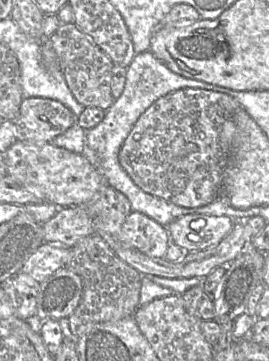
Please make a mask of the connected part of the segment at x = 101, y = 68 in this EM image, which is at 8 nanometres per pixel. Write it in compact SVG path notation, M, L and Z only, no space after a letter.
M61 23L49 37L59 60L59 66L76 100L84 107L106 111L115 101L112 96L112 60L86 36L75 23Z

